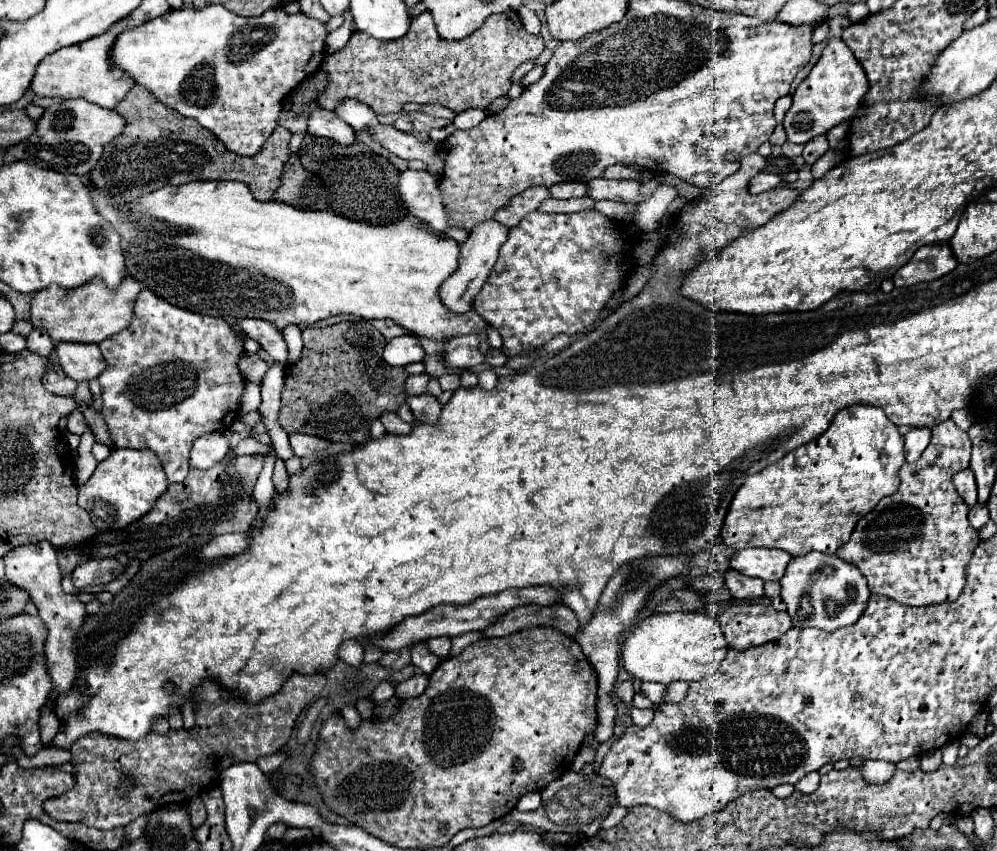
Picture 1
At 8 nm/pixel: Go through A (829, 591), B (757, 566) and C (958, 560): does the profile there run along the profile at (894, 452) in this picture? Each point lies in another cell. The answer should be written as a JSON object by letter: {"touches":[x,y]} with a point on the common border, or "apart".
{"A":{"touches":[812,551]},"B":{"touches":[765,547]},"C":{"touches":[874,507]}}

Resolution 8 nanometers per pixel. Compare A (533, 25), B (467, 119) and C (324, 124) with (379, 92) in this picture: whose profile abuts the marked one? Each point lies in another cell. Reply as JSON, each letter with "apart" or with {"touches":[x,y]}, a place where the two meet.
{"A":{"touches":[523,25]},"B":{"touches":[471,108]},"C":{"touches":[325,108]}}

